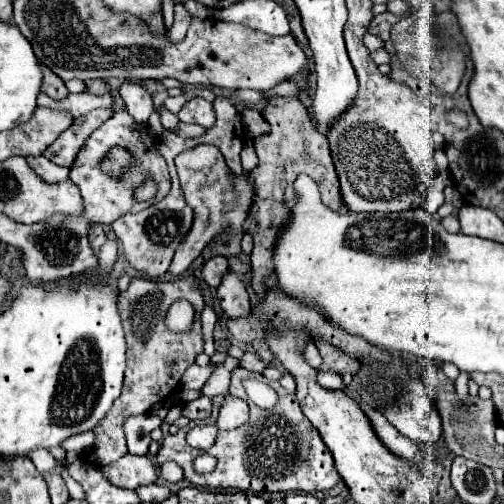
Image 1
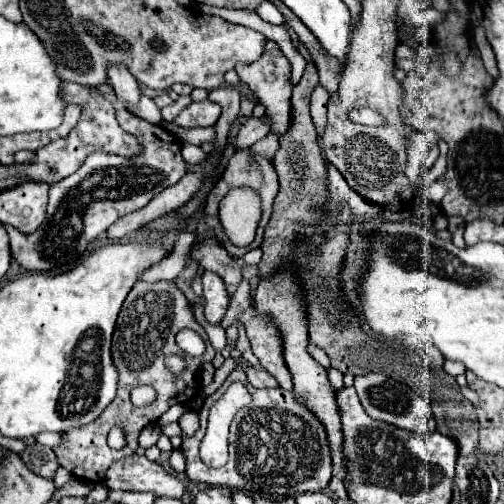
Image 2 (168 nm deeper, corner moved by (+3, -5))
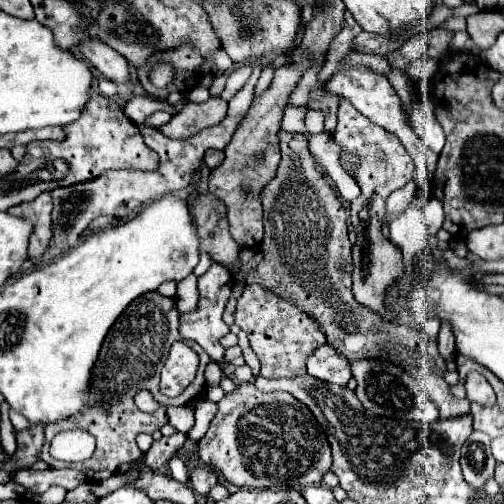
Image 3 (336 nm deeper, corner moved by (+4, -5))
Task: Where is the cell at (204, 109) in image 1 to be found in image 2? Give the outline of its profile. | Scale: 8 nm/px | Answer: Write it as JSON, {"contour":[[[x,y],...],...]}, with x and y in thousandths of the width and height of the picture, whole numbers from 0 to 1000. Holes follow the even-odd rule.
{"contour":[[[405,198],[405,202],[381,202],[377,210],[369,210],[353,230],[349,230],[349,246],[361,254],[389,254],[389,250],[425,250],[429,238],[437,234],[437,210]]]}

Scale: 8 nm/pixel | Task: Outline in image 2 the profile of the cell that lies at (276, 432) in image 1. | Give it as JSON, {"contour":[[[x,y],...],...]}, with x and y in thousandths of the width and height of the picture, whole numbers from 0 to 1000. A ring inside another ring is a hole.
{"contour":[[[468,730],[444,754],[444,762],[409,790],[397,813],[397,849],[381,865],[361,865],[357,893],[369,905],[369,944],[389,960],[413,964],[448,964],[456,972],[480,972],[496,980],[556,980],[556,984],[587,984],[599,976],[635,976],[651,964],[659,948],[659,909],[655,889],[647,885],[647,857],[623,821],[599,813],[583,798],[583,782],[560,770],[504,770],[484,734]],[[456,758],[484,758],[496,782],[504,786],[492,810],[476,810],[456,841],[456,913],[437,929],[413,929],[397,905],[393,889],[409,857],[413,813],[417,806],[448,778]]]}

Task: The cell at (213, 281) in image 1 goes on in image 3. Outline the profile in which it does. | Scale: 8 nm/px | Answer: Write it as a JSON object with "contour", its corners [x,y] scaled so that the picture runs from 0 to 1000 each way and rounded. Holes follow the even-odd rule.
{"contour":[[[423,520],[419,532],[395,552],[395,603],[383,619],[371,619],[371,623],[359,623],[359,639],[355,639],[355,659],[363,671],[375,671],[375,675],[387,675],[391,683],[399,683],[399,690],[415,702],[415,710],[423,718],[438,718],[442,714],[442,702],[446,702],[446,690],[435,683],[435,671],[454,663],[454,647],[442,639],[442,615],[446,615],[446,603],[454,595],[454,583],[458,583],[458,571],[462,571],[462,548],[454,536],[446,536],[446,528]]]}

